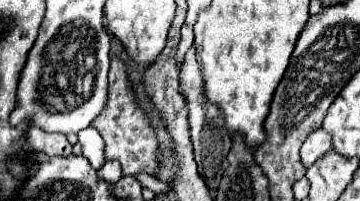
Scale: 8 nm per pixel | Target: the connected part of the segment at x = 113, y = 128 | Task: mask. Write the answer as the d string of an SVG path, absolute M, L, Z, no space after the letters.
M112 60L110 64L110 84L108 84L108 100L104 110L92 120L92 128L96 128L104 138L104 158L106 160L118 160L124 174L156 174L158 170L158 140L150 128L150 122L146 120L146 114L136 106L134 94L130 90L124 64L120 60Z

